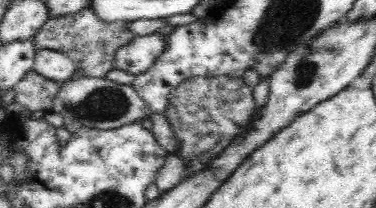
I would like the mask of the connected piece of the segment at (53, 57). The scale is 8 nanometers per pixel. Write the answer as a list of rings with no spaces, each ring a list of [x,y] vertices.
[[[37,49],[35,51],[33,71],[46,79],[58,83],[69,80],[76,69],[75,63],[65,54],[54,50]]]

